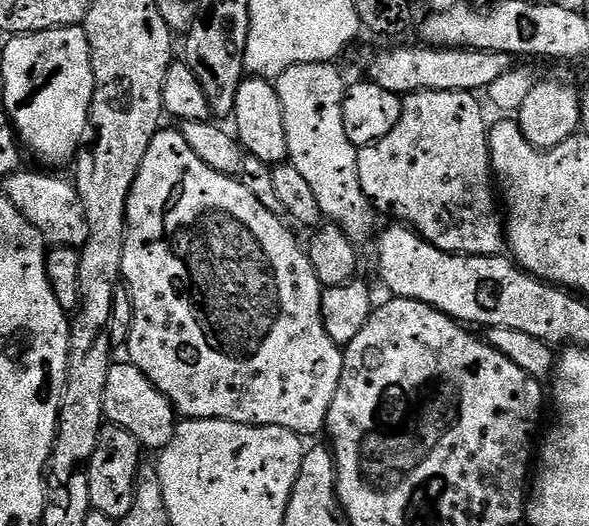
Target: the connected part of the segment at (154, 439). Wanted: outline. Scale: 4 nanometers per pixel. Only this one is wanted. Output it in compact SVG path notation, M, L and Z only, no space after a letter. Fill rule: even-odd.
M128 360L110 364L107 371L107 388L103 390L103 411L105 420L115 427L123 427L123 431L131 431L140 443L142 450L160 451L171 443L179 424L179 414L173 404L139 371L139 367L130 365Z

